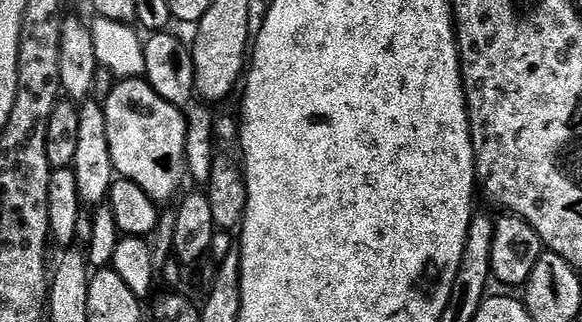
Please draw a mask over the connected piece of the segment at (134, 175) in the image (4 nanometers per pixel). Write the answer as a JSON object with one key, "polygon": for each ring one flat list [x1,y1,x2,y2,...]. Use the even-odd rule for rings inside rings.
{"polygon":[[142,77,119,80,103,100,106,133,115,172,144,190,156,204,170,200,184,177,186,119]]}

